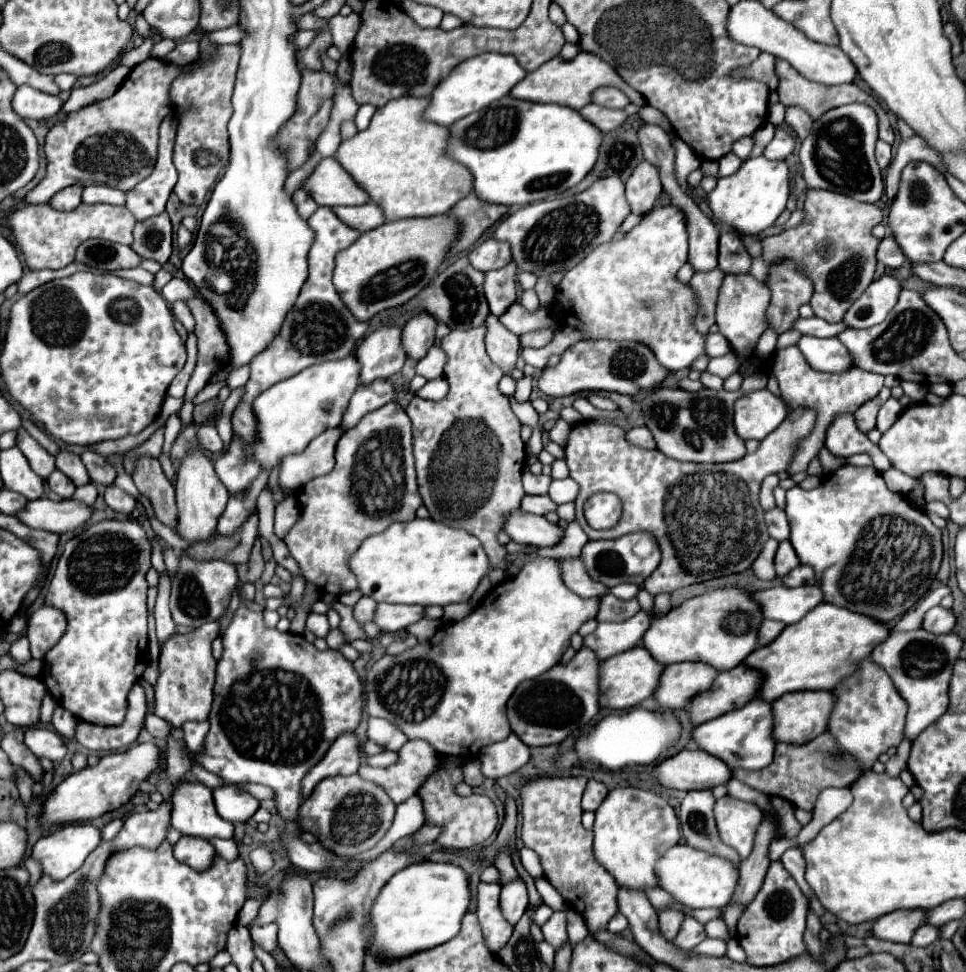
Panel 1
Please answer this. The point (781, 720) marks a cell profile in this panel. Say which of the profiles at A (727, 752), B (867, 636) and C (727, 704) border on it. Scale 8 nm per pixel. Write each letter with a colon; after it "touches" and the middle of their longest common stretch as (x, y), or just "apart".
A: touches (772, 724)
B: touches (801, 690)
C: apart

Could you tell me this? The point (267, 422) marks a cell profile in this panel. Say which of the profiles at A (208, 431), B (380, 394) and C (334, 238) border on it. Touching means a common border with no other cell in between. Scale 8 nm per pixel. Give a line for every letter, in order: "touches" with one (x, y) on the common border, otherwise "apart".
A: apart
B: touches (348, 404)
C: touches (299, 372)

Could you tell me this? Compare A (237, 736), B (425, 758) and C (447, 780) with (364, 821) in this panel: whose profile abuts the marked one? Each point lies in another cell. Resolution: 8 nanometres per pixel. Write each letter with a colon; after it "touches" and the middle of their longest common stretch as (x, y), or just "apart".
A: touches (297, 810)
B: touches (378, 786)
C: apart

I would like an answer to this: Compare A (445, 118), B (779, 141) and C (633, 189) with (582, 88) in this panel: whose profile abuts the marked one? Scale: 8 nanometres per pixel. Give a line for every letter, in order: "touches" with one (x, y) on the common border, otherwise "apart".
A: touches (516, 84)
B: apart
C: apart

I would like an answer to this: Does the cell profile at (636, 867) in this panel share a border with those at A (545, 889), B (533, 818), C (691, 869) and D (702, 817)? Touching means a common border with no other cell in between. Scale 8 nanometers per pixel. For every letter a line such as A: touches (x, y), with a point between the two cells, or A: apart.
A: apart
B: touches (600, 864)
C: touches (659, 858)
D: touches (679, 826)

